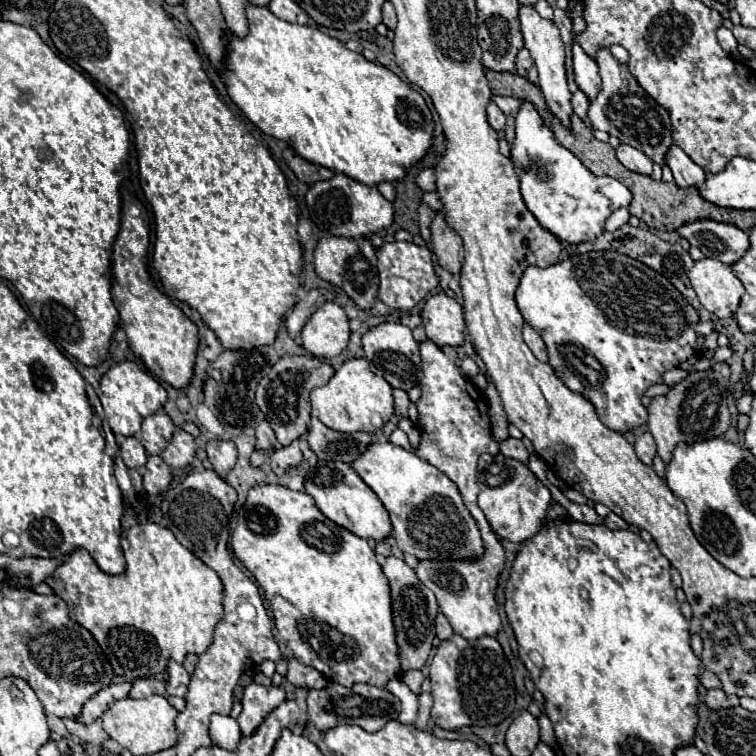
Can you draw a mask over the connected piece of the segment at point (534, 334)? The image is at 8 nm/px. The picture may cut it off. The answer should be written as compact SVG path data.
M523 325L523 339L527 343L527 347L533 351L533 355L541 361L547 361L547 349L545 349L545 343L539 335L539 331L535 331L531 325Z

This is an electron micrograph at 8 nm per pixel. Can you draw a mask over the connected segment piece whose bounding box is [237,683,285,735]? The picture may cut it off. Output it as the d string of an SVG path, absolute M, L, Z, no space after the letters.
M251 683L245 689L245 695L241 699L243 711L239 715L239 727L243 735L251 735L265 719L267 713L271 713L279 703L285 701L285 689L283 687L265 687Z

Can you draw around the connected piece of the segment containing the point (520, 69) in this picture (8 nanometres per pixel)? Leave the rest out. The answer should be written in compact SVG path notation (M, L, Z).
M523 47L523 49L517 53L517 73L523 77L523 75L531 69L531 65L533 65L531 55L529 55L529 51Z

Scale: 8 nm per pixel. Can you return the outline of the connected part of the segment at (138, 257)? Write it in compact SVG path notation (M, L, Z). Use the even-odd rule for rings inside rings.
M123 215L121 231L113 245L113 279L111 295L113 303L121 317L121 327L127 333L131 351L147 365L151 373L167 381L175 389L185 389L195 365L197 351L197 327L185 317L185 313L163 295L151 281L145 265L141 263L149 251L149 223L143 215ZM123 251L129 251L131 257L123 257Z

